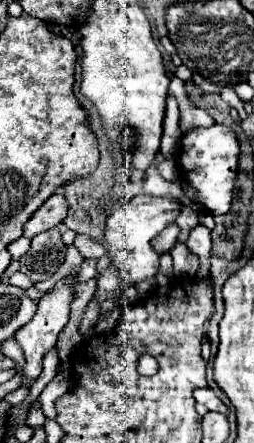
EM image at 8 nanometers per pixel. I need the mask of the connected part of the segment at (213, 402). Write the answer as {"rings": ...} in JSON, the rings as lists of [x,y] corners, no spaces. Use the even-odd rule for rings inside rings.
{"rings":[[[204,387],[204,389],[196,389],[194,391],[194,399],[202,405],[208,407],[208,411],[218,411],[222,415],[228,415],[228,407],[218,399],[218,395],[210,389],[210,387]]]}

